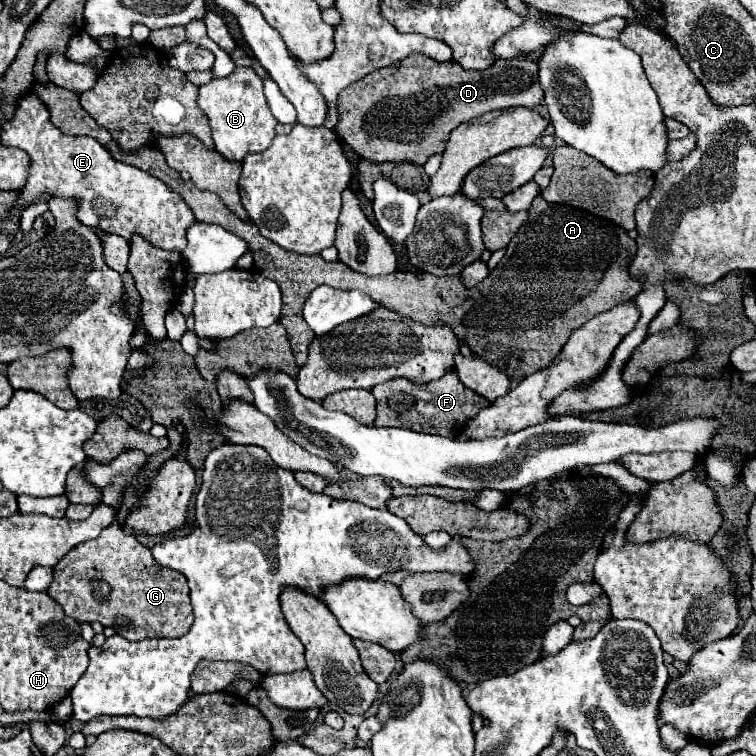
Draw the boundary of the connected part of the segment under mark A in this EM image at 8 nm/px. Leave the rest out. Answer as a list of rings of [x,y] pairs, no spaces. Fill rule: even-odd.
[[[34,82],[32,88],[34,94],[42,98],[44,106],[48,108],[52,124],[64,134],[96,138],[120,162],[152,174],[154,178],[162,180],[170,190],[180,194],[198,222],[218,224],[248,242],[254,258],[254,270],[264,278],[278,282],[280,286],[280,324],[288,332],[288,340],[292,344],[292,352],[298,364],[304,364],[308,356],[308,344],[314,338],[314,332],[302,318],[302,306],[308,294],[322,284],[330,284],[332,288],[340,290],[362,290],[376,302],[382,302],[382,306],[394,310],[404,318],[416,318],[416,322],[424,326],[448,324],[450,328],[454,328],[460,344],[468,344],[470,350],[482,356],[486,362],[498,364],[516,382],[538,370],[544,370],[550,362],[554,362],[574,328],[580,328],[590,318],[622,302],[628,302],[642,290],[642,282],[634,282],[634,278],[630,278],[628,274],[628,266],[636,256],[636,242],[622,228],[584,210],[550,204],[540,196],[534,198],[532,206],[528,208],[528,220],[520,226],[518,234],[506,246],[504,258],[486,276],[486,280],[482,280],[470,290],[464,288],[460,276],[436,278],[428,272],[412,274],[398,270],[390,276],[372,278],[350,270],[342,262],[326,262],[318,254],[294,254],[262,238],[252,222],[244,222],[236,214],[232,214],[214,192],[198,190],[190,180],[182,182],[180,174],[166,164],[164,156],[156,146],[142,146],[142,150],[136,150],[134,154],[122,152],[120,146],[110,138],[110,132],[98,126],[94,118],[90,118],[90,114],[82,110],[78,94],[58,88],[54,84],[40,82]]]

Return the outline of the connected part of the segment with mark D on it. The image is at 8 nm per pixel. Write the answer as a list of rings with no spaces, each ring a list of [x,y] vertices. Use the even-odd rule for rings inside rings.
[[[422,52],[406,56],[402,62],[388,68],[374,70],[370,76],[350,84],[338,96],[338,126],[334,128],[338,136],[352,146],[356,154],[370,162],[412,162],[424,164],[432,154],[440,154],[446,148],[450,132],[490,110],[526,106],[538,108],[542,104],[544,90],[538,80],[538,64],[524,58],[496,60],[488,70],[464,70],[456,62],[436,62]]]

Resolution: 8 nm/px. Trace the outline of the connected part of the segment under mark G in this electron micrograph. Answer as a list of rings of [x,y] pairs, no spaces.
[[[116,518],[106,530],[102,530],[98,538],[78,544],[62,558],[62,562],[56,564],[54,582],[50,584],[48,594],[64,608],[66,616],[88,624],[100,622],[102,626],[112,627],[115,633],[133,642],[159,636],[184,636],[194,622],[186,578],[176,570],[158,566],[150,548],[140,544],[132,534],[126,534]]]

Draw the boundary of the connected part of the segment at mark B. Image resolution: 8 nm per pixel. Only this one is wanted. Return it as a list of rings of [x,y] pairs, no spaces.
[[[238,67],[226,78],[216,78],[200,88],[200,108],[210,120],[216,150],[240,162],[246,154],[264,152],[276,136],[276,118],[272,116],[263,92],[263,80],[251,67]]]

